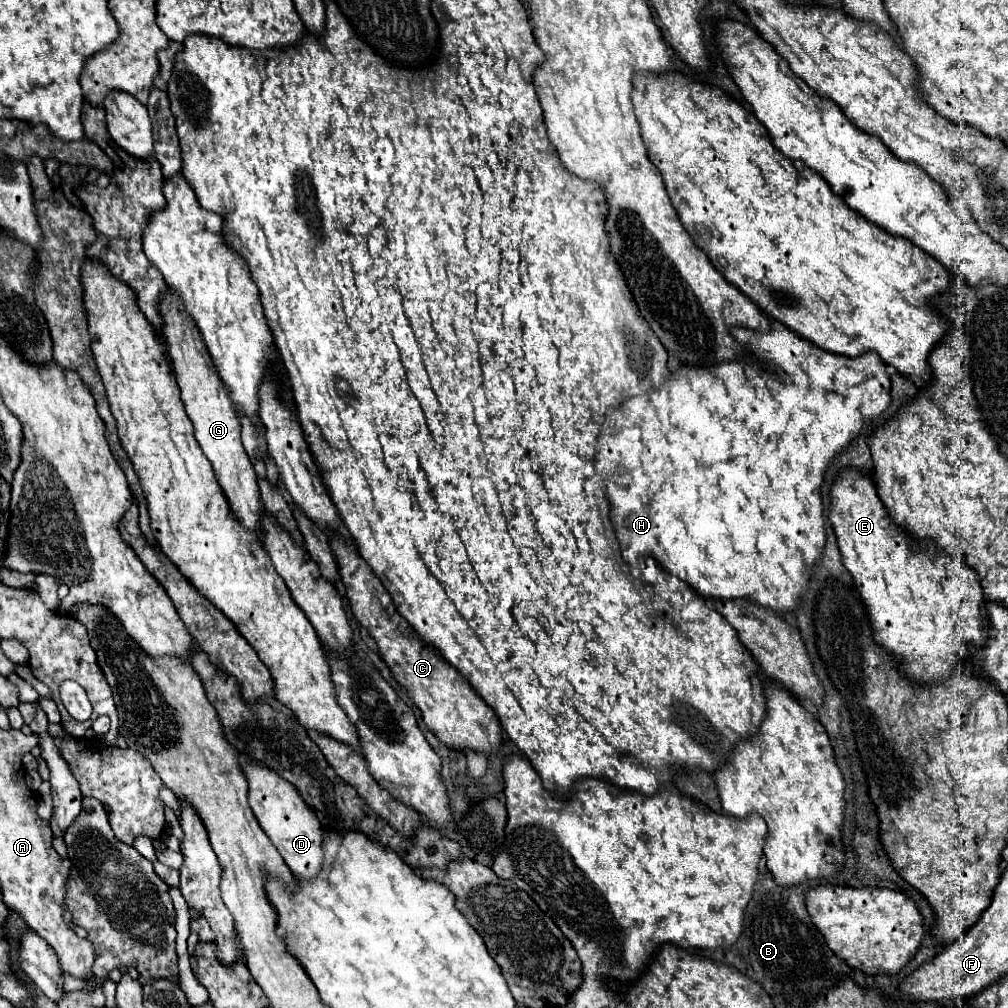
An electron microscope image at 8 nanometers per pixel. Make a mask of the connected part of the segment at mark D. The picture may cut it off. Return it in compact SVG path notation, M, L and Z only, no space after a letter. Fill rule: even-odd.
M241 756L241 768L245 768L243 774L249 780L249 806L253 808L253 814L259 820L259 826L265 830L273 846L283 856L289 870L299 880L317 878L323 866L323 830L313 810L305 806L295 786L285 782L275 772L269 772L267 768L259 764L253 764L251 760L247 760L247 756Z

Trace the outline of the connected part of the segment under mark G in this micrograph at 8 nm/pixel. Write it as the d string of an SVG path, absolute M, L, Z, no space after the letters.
M169 290L169 294L161 300L161 314L165 320L163 334L169 342L167 344L169 356L173 362L177 384L181 388L181 400L185 404L189 420L195 426L195 438L197 438L203 454L213 464L217 482L223 488L223 494L231 506L231 512L239 518L239 522L245 526L245 530L249 530L259 540L263 540L261 520L265 516L265 508L263 508L259 486L257 486L257 474L253 470L249 456L243 450L241 422L233 412L233 404L227 396L227 390L225 390L221 378L217 376L217 370L209 358L209 352L205 350L205 344L201 340L201 334L199 334L193 318L177 302L177 296L173 290Z

